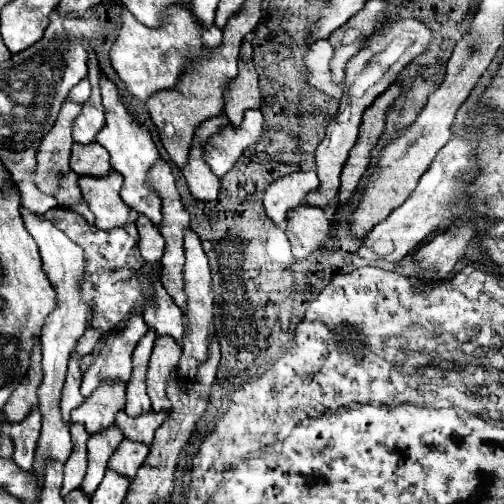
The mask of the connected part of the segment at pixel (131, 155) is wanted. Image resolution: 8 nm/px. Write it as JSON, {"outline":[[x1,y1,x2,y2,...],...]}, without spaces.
{"outline":[[102,73,100,75,100,91,102,91,102,105,106,109,106,125,104,129,96,135,96,141,100,145,104,145,110,153,110,163,112,167,124,177,124,185,122,185,122,199,128,207,136,209,138,213,146,215,152,223,160,223,162,215,160,215,160,199,154,191,150,191,148,183,146,183,146,173,152,167,152,163,160,157,158,149,150,137,150,131,138,123,134,119,134,115,128,111,128,107,122,103,122,97,116,89,116,85]]}

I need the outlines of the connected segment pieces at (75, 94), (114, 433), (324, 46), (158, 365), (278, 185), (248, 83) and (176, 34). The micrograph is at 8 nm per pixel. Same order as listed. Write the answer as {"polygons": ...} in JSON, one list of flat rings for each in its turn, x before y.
{"polygons":[[[82,79,70,93,68,93,68,99,70,101,86,101,90,97,90,83,88,83,88,79]],[[116,425,112,429,104,429,104,433,96,433,96,437,88,439,88,471,82,481,82,491,90,497,96,487,100,485,106,469,108,469,108,459,120,445,124,435]],[[316,41,314,45,310,45,310,49,304,55,304,63,308,69,308,79,306,83,318,91,322,91,324,95,332,97,332,99,340,99,344,93,342,85,334,85,330,79,330,59,332,59,334,51,330,47,328,41]],[[158,337,150,365,148,365,148,395,152,399,152,409,162,411,170,409,170,401,166,397,166,381,170,377,170,371,178,365,182,347,172,341,172,337]],[[298,171,276,179,264,193,266,215,280,227,286,225,286,213,298,205,304,205,304,197,316,191,316,171]],[[242,41,242,51,238,57,238,75,226,85,228,93,224,93,224,111,234,125,242,123,244,111,250,107,260,107,260,89,258,89,258,73,252,63,252,45,250,41]],[[174,5,174,9,168,11,168,21,164,21,160,29,148,29,146,25,136,21,136,17,132,17,132,13,128,13,124,7,120,19,122,25,110,49,110,61,120,79,126,83,128,93,138,97,142,103,146,103,148,97,160,89,176,87,182,65,200,59,204,49,218,47,222,41,222,31,214,25,212,29,196,25,196,17,188,13,188,5]]]}

